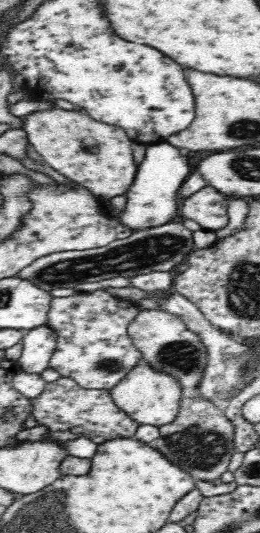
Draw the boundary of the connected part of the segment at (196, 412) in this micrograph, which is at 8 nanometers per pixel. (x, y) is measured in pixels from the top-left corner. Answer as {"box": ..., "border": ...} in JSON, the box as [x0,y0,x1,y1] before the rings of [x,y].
{"box":[149,395,237,483],"border":[[[199,395],[182,398],[175,420],[159,427],[160,437],[149,444],[160,450],[175,466],[183,468],[191,477],[213,483],[225,472],[231,456],[237,451],[234,443],[234,424],[215,404]]]}

